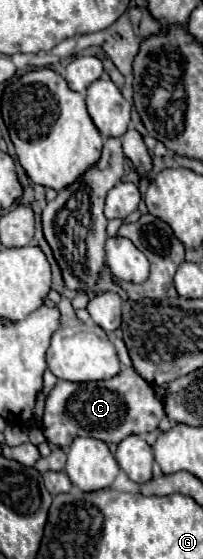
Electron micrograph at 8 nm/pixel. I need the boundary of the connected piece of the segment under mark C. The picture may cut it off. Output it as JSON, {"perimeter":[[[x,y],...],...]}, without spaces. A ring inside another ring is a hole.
{"perimeter":[[[129,366],[123,368],[115,378],[101,382],[57,382],[47,396],[41,424],[49,444],[55,444],[57,448],[69,448],[77,436],[97,438],[105,444],[119,444],[131,434],[143,436],[153,432],[163,416],[163,400],[157,394],[157,388],[145,382]]]}

